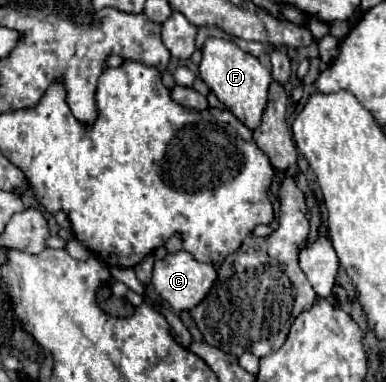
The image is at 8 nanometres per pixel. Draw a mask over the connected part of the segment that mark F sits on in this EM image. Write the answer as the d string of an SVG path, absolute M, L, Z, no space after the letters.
M208 38L202 48L202 62L200 62L200 78L208 84L208 88L216 94L216 98L238 118L242 124L246 124L250 130L254 130L260 124L268 86L272 82L270 70L260 64L260 60L242 48L238 48L234 42L224 38Z

